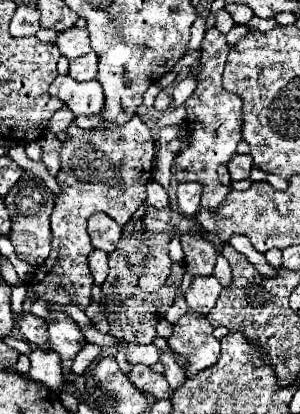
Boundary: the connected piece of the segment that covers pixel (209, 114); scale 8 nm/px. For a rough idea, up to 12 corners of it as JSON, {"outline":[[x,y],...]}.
{"outline":[[204,33],[176,179],[202,183],[204,209],[228,187],[216,169],[242,141],[242,101],[222,87],[230,45]]}

